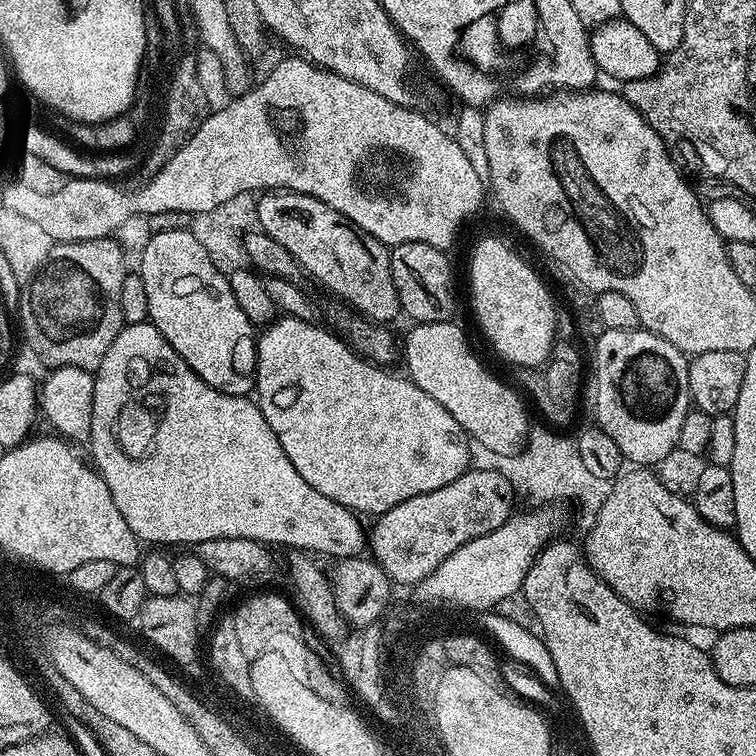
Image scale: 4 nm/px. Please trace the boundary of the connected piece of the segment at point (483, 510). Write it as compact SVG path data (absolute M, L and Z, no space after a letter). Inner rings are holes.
M472 468L454 478L450 486L406 498L406 502L389 512L379 513L375 517L376 525L370 528L371 559L397 585L416 586L464 543L490 534L511 518L514 513L512 498L512 486L502 474Z

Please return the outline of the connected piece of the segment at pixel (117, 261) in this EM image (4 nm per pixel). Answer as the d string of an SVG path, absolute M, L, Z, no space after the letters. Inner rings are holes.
M115 239L74 241L57 243L44 267L23 289L18 309L20 324L28 344L48 363L49 369L60 367L80 367L95 373L96 368L106 358L106 350L124 329L122 318L122 282L126 275L124 252Z

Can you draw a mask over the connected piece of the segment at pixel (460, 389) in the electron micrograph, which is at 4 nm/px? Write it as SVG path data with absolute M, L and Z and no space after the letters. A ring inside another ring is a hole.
M451 319L442 322L413 323L404 336L404 360L408 363L407 375L434 402L442 402L450 414L454 414L454 422L462 426L472 440L477 440L483 446L490 447L500 454L514 455L528 442L530 421L520 396L508 384L503 384L492 372L484 369L484 364L472 353L464 332Z

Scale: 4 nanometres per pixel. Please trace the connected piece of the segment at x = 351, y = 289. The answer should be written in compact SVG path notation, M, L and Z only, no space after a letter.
M287 190L264 194L256 200L255 223L259 231L270 234L274 242L286 246L301 269L320 280L326 291L345 300L353 313L381 326L401 315L398 290L391 276L389 245L378 242L374 234L366 234L357 228L350 218L338 214L338 210L326 206L326 202Z

